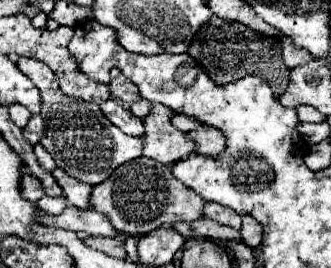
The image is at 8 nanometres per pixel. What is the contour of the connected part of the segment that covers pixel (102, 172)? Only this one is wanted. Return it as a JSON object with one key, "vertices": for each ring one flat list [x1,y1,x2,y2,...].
{"vertices":[[20,57,16,65,40,89,42,95,42,115,46,129,40,143,54,157,56,165,70,177,88,185,96,185,108,179,122,163,140,157,140,137,124,135,118,127,112,127,98,105,64,95,58,87,56,75,48,65,30,57]]}

